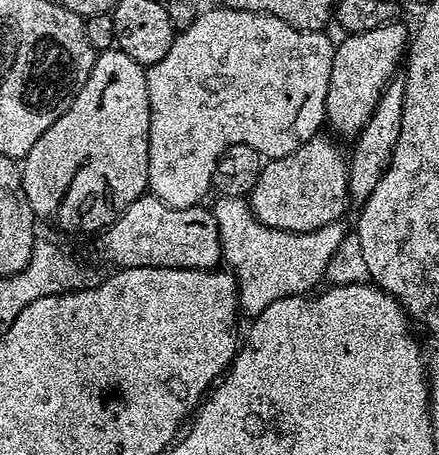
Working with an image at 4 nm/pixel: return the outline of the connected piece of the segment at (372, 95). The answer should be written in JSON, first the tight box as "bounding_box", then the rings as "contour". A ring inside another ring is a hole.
{"bounding_box":[325,19,411,139],"contour":[[[394,19],[383,27],[371,27],[371,31],[351,33],[342,38],[342,41],[336,42],[333,50],[325,119],[328,128],[333,128],[332,132],[338,138],[341,136],[353,139],[365,126],[367,119],[371,119],[371,111],[375,111],[387,83],[392,81],[402,68],[403,58],[411,40],[411,29],[410,26],[408,29],[401,19]]]}

